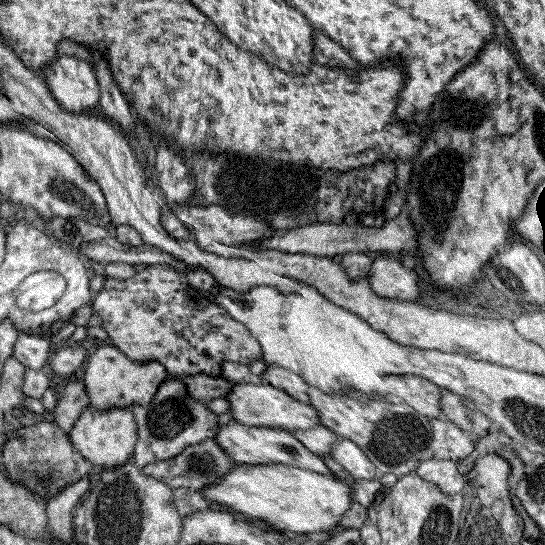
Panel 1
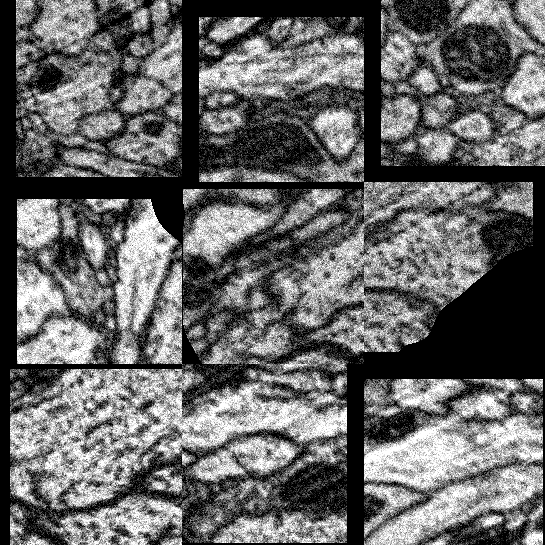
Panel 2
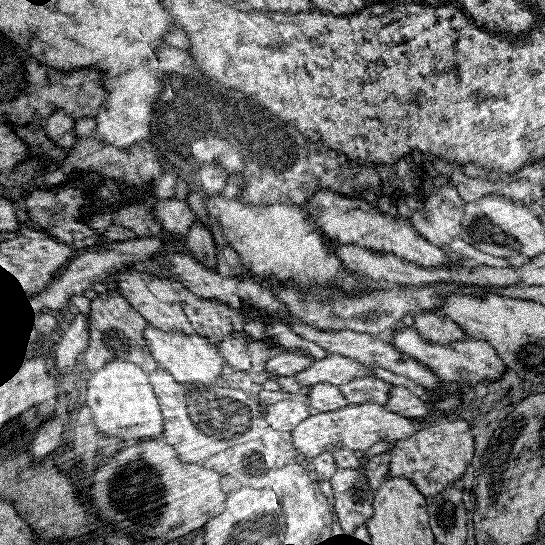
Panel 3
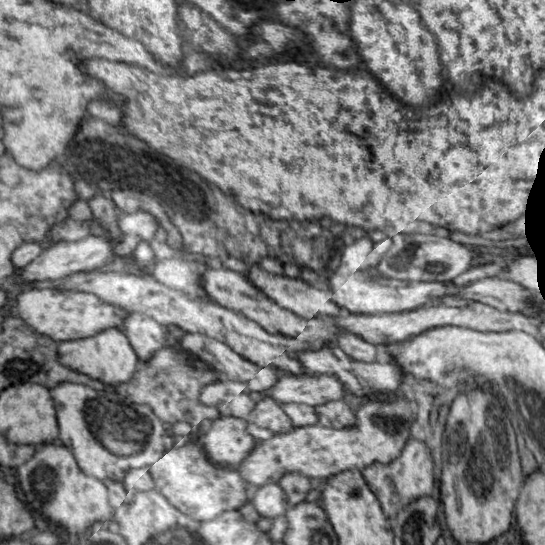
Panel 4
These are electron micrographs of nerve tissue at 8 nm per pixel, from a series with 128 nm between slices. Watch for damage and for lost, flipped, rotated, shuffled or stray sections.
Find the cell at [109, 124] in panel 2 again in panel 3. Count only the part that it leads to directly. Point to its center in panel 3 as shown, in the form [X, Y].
[403, 403]

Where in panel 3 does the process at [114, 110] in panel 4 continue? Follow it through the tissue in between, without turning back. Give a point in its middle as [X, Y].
[177, 39]

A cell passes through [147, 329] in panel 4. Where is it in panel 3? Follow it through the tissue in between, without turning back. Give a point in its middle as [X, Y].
[235, 352]

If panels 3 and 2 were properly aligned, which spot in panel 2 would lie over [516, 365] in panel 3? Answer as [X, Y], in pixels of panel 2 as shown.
[401, 413]

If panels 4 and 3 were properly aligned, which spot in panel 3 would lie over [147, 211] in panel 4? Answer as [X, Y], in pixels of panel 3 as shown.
[227, 160]

